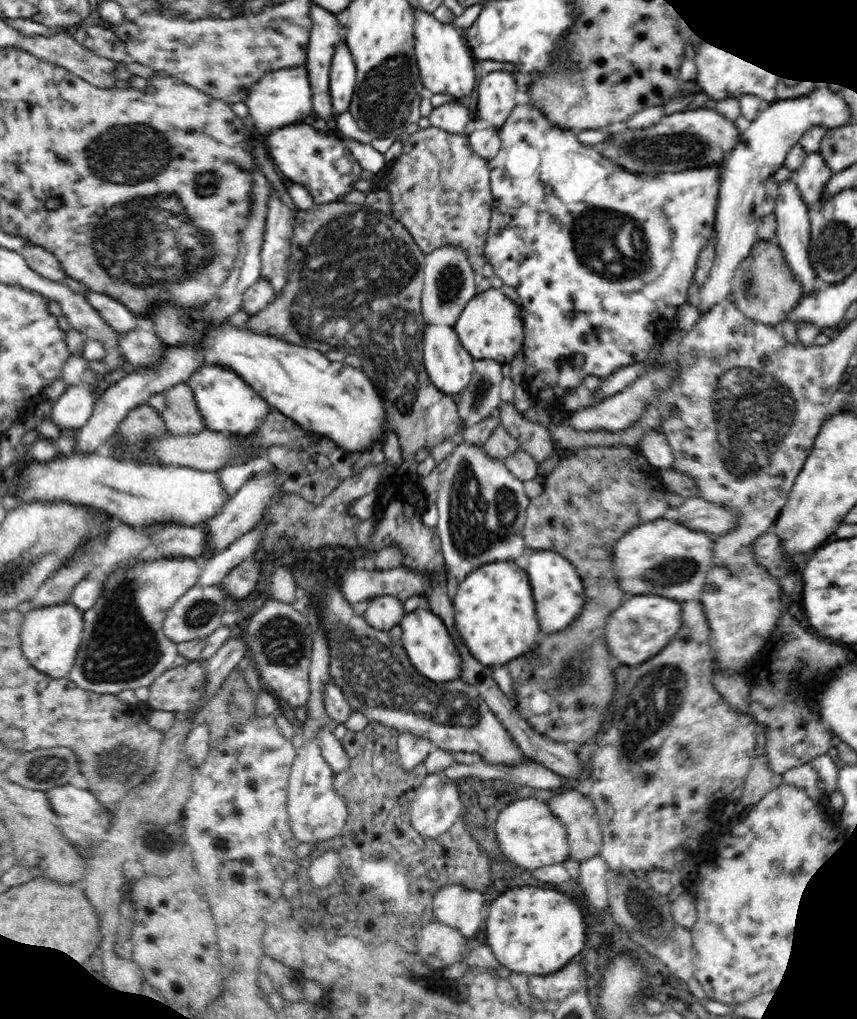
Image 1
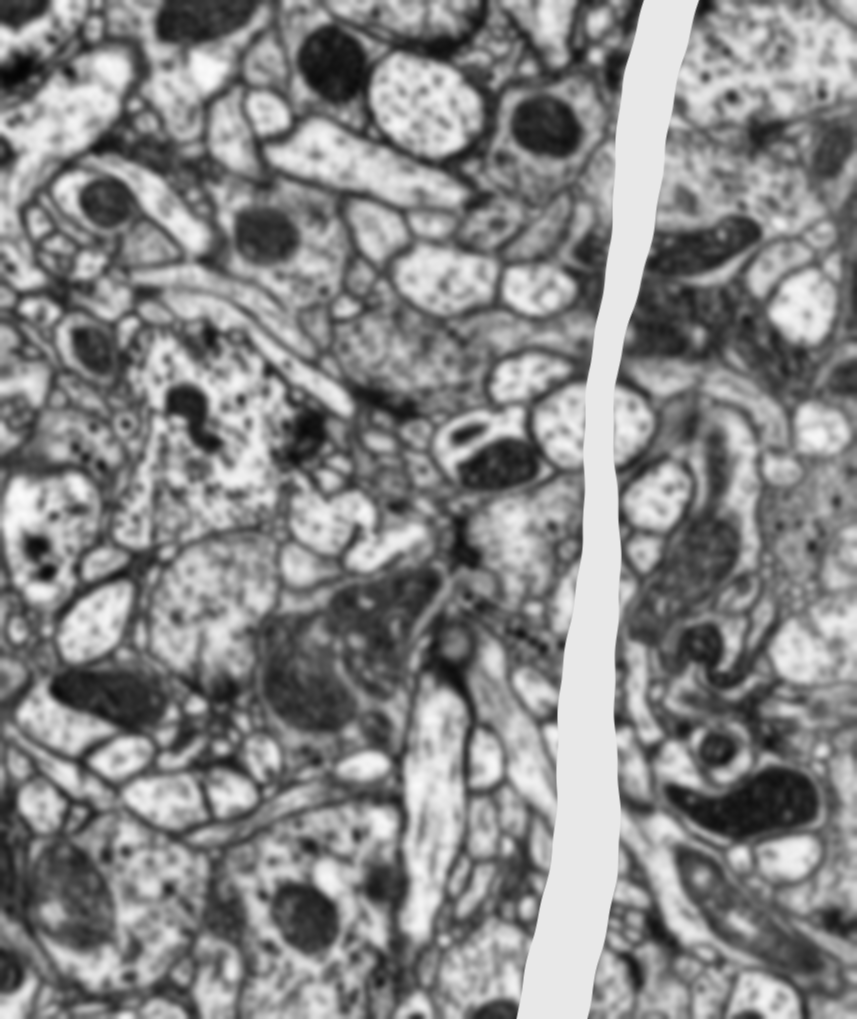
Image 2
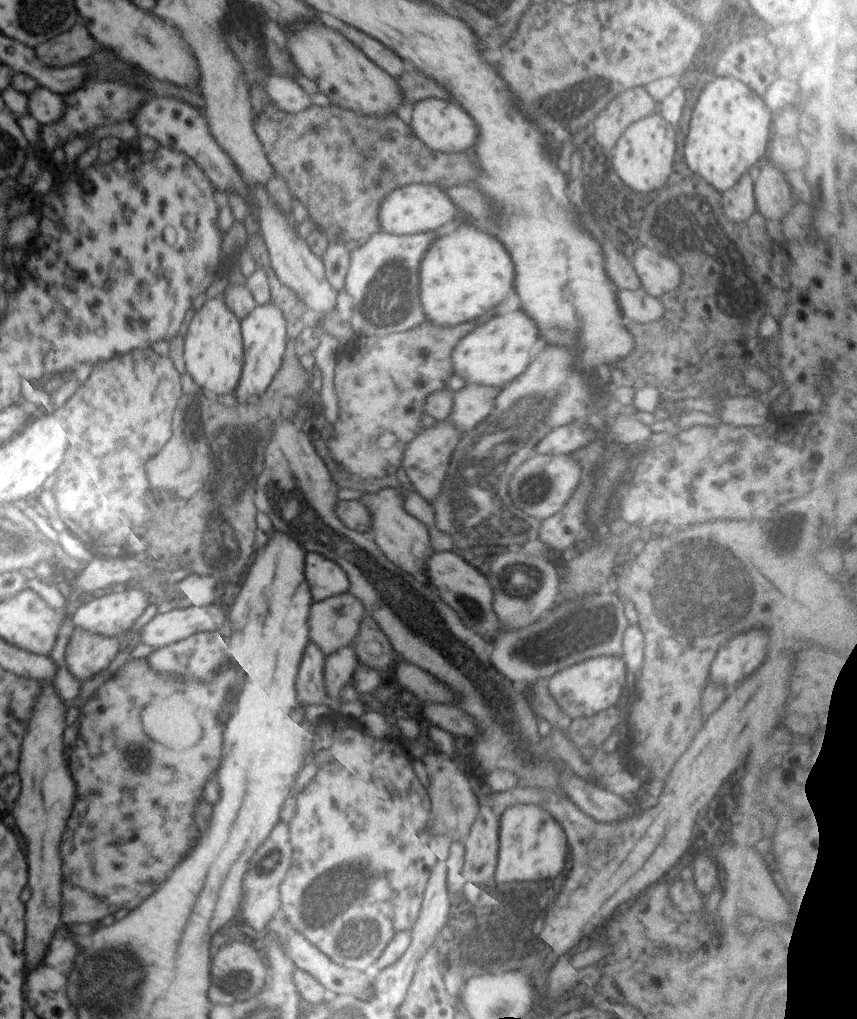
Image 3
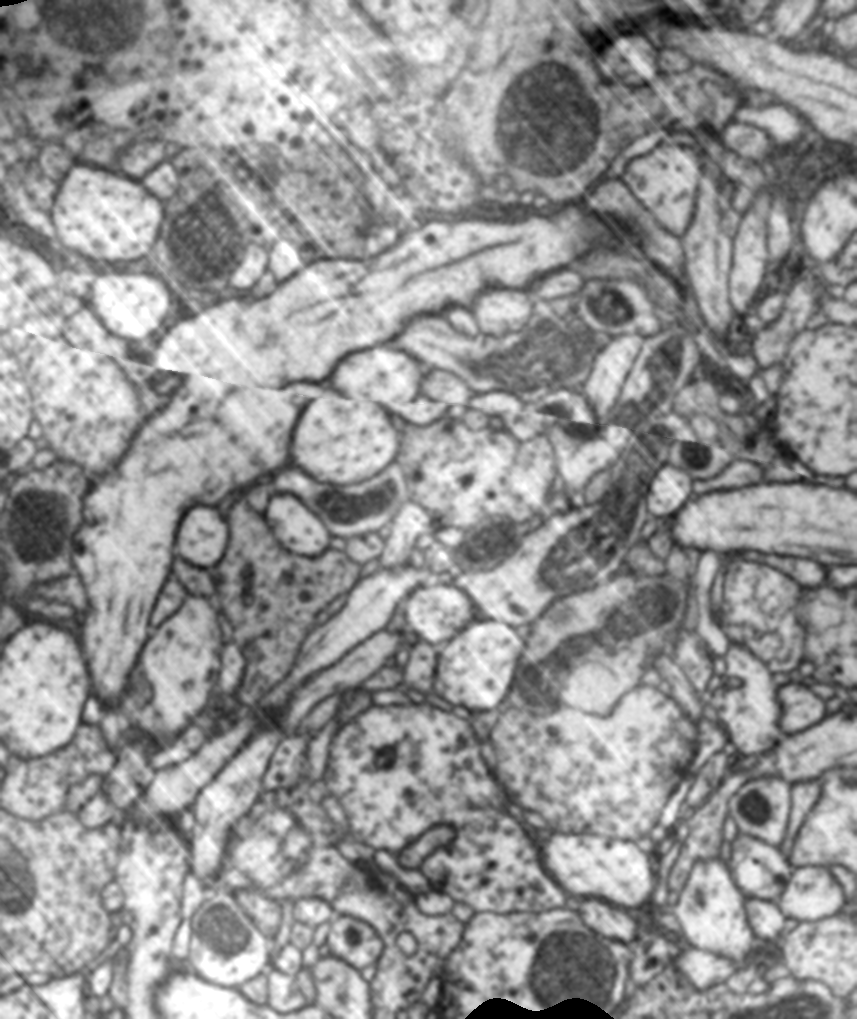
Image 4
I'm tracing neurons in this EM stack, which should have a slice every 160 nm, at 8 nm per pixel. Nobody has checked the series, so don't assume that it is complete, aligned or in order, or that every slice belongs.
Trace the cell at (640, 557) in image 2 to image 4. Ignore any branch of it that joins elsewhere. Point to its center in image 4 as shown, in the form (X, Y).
(443, 385)

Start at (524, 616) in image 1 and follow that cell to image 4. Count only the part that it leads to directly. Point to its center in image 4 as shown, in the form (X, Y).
(344, 435)

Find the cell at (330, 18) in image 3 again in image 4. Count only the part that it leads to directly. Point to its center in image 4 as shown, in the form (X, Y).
(173, 594)

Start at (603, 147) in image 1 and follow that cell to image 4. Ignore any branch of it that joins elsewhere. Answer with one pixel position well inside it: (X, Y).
(353, 941)

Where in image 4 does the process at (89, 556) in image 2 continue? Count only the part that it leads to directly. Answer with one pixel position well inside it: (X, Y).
(613, 921)

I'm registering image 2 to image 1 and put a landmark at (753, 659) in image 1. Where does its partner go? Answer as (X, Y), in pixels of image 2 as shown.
(543, 187)

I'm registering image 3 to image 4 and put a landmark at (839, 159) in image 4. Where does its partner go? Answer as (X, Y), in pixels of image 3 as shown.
(567, 854)

